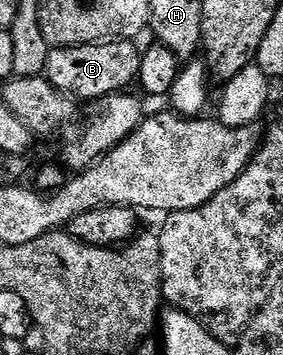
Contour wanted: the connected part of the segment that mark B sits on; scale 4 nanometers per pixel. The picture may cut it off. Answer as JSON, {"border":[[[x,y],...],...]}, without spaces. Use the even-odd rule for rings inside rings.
{"border":[[[108,39],[103,43],[90,45],[61,45],[49,48],[48,58],[43,76],[58,91],[67,93],[73,99],[81,102],[95,103],[101,97],[119,93],[129,88],[128,84],[135,82],[140,76],[139,48],[135,49],[128,39]]]}

